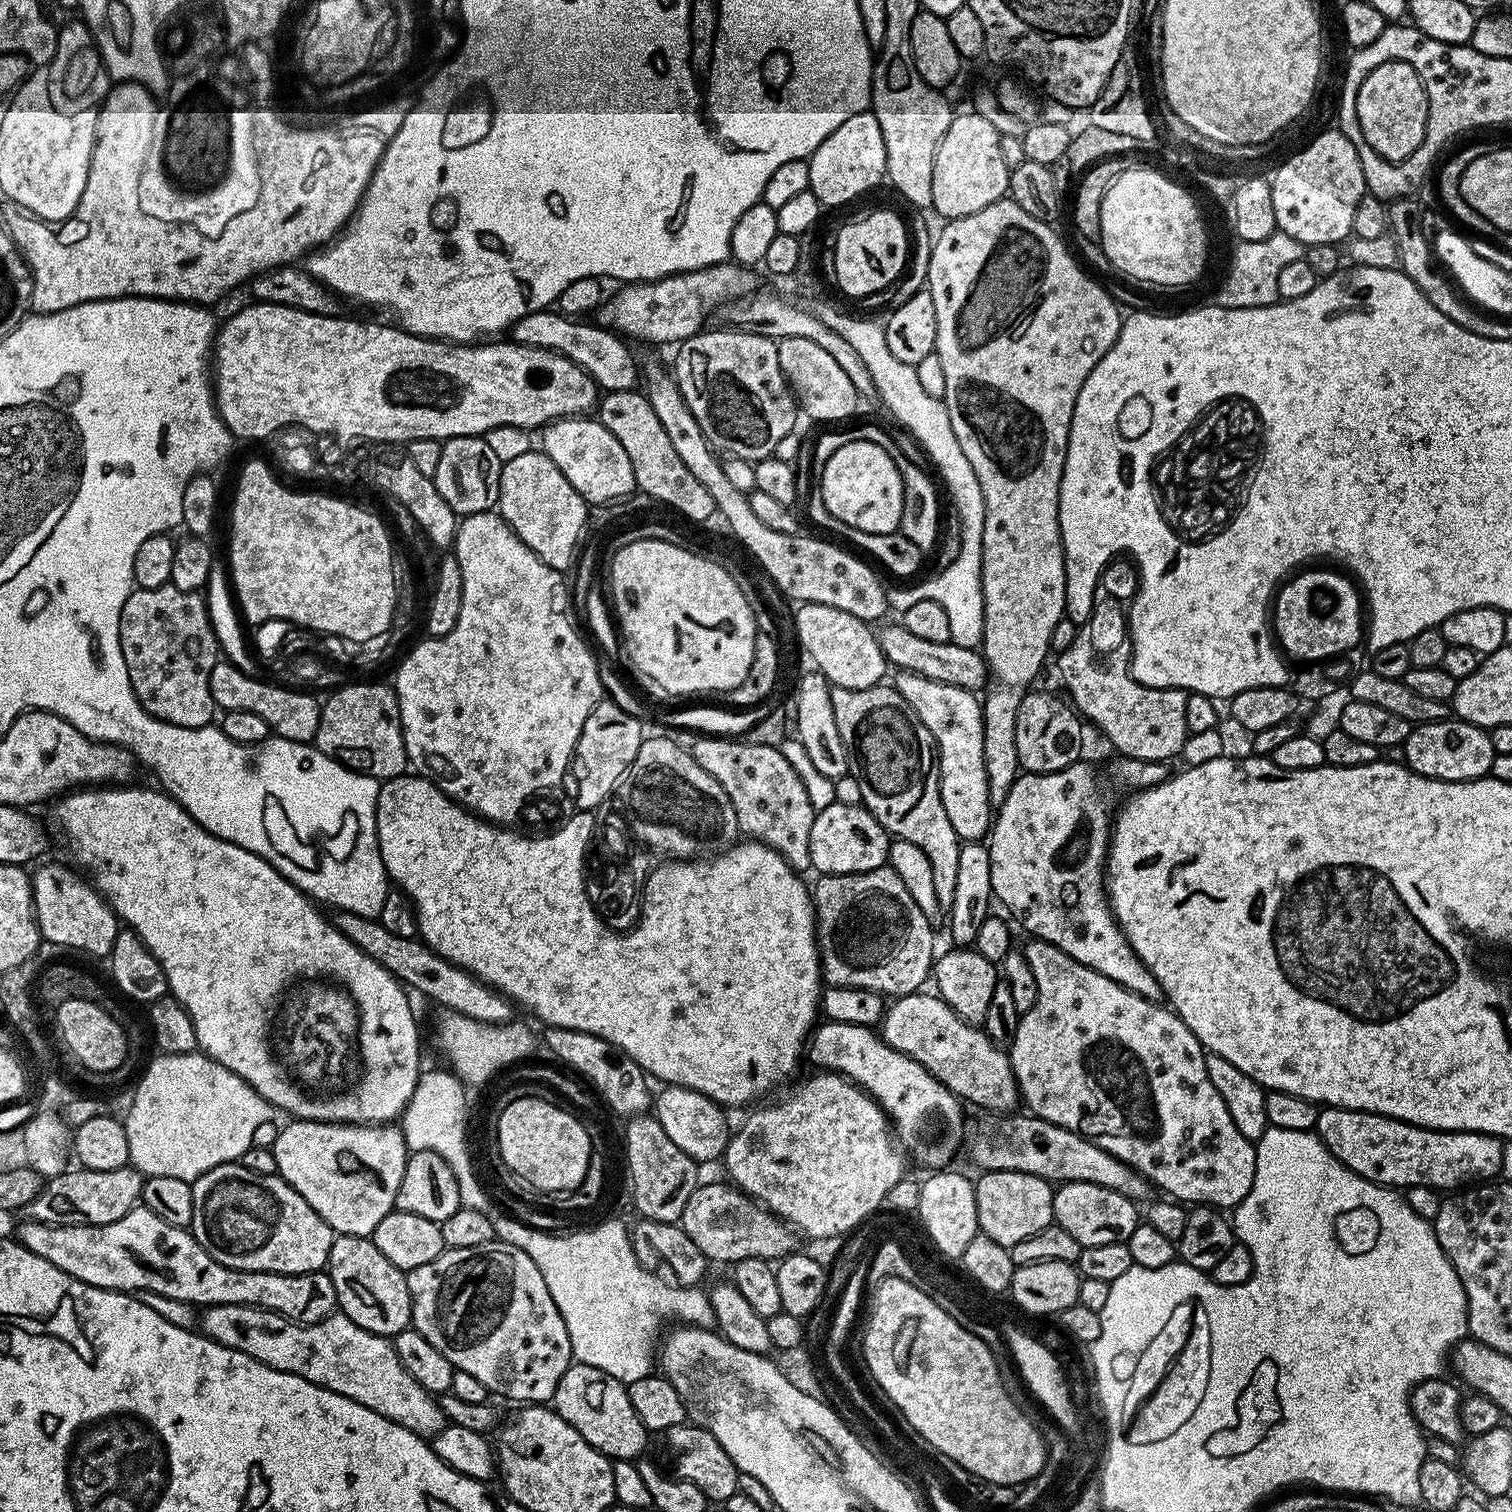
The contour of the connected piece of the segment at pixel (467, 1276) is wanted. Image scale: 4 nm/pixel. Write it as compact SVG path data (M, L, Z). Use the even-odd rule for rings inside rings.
M503 1242L483 1244L466 1250L450 1248L438 1258L434 1258L434 1262L426 1262L426 1266L418 1266L413 1272L407 1273L407 1280L412 1299L411 1327L420 1332L422 1338L426 1338L426 1342L430 1342L430 1346L442 1350L442 1354L446 1354L446 1358L450 1358L450 1362L455 1366L457 1372L474 1374L474 1378L478 1378L478 1382L482 1382L482 1386L486 1386L489 1393L496 1395L497 1392L498 1395L505 1396L508 1400L524 1400L520 1402L528 1406L540 1406L551 1401L554 1390L558 1390L558 1382L562 1382L562 1374L566 1374L566 1370L574 1363L574 1357L570 1346L570 1334L566 1330L566 1322L546 1286L546 1278L542 1278L542 1270L538 1270L538 1266L534 1266L534 1258L530 1258L530 1254L526 1254L518 1246Z

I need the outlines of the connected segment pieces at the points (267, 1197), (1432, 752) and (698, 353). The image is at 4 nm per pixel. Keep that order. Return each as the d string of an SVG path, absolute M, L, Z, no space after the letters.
M239 1162L231 1164L223 1164L222 1166L214 1166L214 1170L206 1170L206 1174L202 1174L197 1180L191 1181L192 1193L194 1194L194 1218L190 1225L190 1231L196 1237L201 1246L214 1257L218 1262L222 1262L222 1266L230 1266L238 1270L250 1270L251 1272L281 1272L282 1274L302 1274L303 1272L318 1272L327 1265L328 1255L330 1254L331 1244L334 1239L334 1233L330 1225L315 1212L310 1206L310 1202L306 1202L306 1198L302 1198L302 1194L298 1194L298 1190L294 1190L284 1179L279 1176L267 1176L266 1174L254 1174L254 1170L246 1170L246 1166Z
M1459 718L1417 724L1403 745L1406 750L1405 765L1420 776L1435 780L1478 780L1487 777L1496 756L1494 746L1490 746L1488 732Z
M701 330L679 345L674 375L684 401L694 414L702 434L717 453L755 462L773 455L782 438L797 427L798 401L788 386L782 366L778 362L777 341L753 332Z

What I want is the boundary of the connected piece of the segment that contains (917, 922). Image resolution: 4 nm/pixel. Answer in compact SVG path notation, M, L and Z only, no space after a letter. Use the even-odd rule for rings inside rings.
M890 866L883 868L875 868L869 872L851 872L845 876L830 876L827 874L819 877L816 888L811 889L812 906L816 913L816 942L818 945L818 955L820 957L820 971L823 979L829 985L838 988L861 988L862 990L870 990L878 992L885 998L899 998L902 996L911 996L913 992L919 992L925 987L924 984L929 983L930 977L934 972L934 955L932 956L932 927L933 921L926 918L926 914L922 914L922 910L918 910L918 902L914 902L914 898L910 898L910 890L906 890L906 886L902 882L902 878L898 878L898 874Z

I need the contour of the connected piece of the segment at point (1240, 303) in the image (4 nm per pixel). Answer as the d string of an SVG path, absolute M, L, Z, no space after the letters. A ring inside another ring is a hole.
M1276 231L1270 234L1270 238L1262 238L1262 242L1240 242L1232 252L1232 265L1216 292L1215 303L1222 308L1257 308L1258 306L1270 306L1280 300L1278 294L1278 273L1281 272L1289 262L1298 262L1305 259L1305 245L1298 242L1298 238L1290 238L1290 234Z

